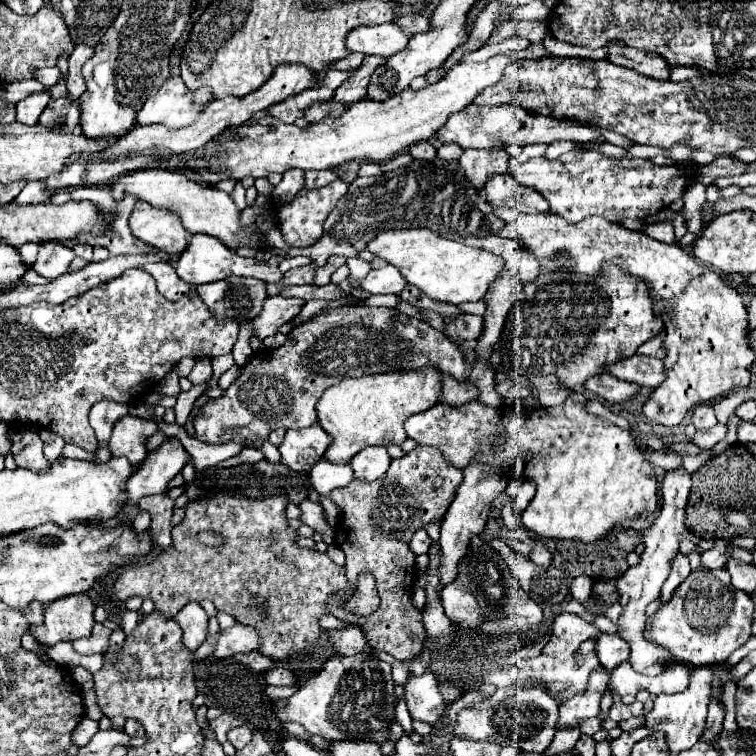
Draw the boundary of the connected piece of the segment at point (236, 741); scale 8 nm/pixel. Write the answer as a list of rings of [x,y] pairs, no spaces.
[[[246,725],[234,727],[234,729],[228,731],[228,741],[230,741],[236,749],[242,749],[246,743],[250,743],[250,739],[252,739],[252,731],[250,731]]]

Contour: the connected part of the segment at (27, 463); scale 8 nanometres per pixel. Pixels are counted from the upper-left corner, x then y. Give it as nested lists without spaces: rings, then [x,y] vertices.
[[[26,431],[22,441],[12,445],[12,455],[16,459],[18,467],[26,467],[30,471],[44,471],[48,469],[48,461],[42,453],[42,439],[38,437],[38,431]]]

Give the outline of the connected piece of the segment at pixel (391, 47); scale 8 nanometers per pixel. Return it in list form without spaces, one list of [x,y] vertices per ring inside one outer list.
[[[382,23],[374,27],[358,27],[352,29],[346,37],[346,49],[350,53],[364,55],[382,55],[392,57],[408,45],[410,37],[396,27],[394,23]]]

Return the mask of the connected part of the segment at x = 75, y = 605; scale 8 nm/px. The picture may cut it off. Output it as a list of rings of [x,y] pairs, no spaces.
[[[68,595],[44,607],[44,623],[34,627],[34,637],[42,645],[54,645],[64,639],[88,637],[94,627],[94,603],[88,595]]]

